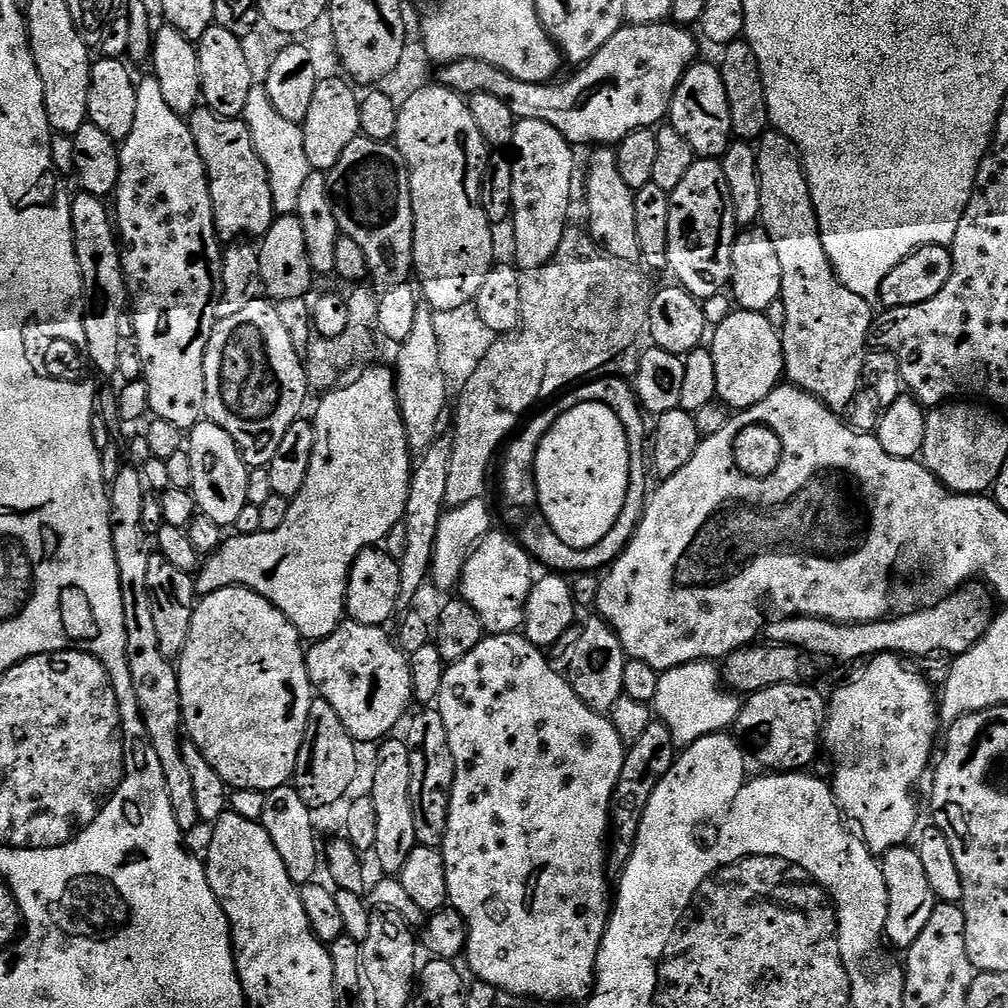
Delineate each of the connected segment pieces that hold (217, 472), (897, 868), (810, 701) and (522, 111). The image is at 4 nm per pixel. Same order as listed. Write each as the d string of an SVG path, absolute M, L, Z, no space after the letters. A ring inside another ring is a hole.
M201 422L190 429L186 451L192 471L191 494L196 500L199 515L211 518L222 526L235 525L238 514L248 505L248 473L234 438L222 430L222 426Z
M915 847L891 848L889 852L883 853L882 867L888 891L884 934L893 949L907 950L918 938L918 934L922 934L926 922L930 922L930 914L934 914L938 901L934 890L930 890L930 878L926 878L926 869Z
M775 684L751 693L740 705L740 716L734 725L737 737L743 738L742 744L749 753L756 755L761 769L773 773L795 772L807 769L807 764L816 760L816 751L822 748L822 721L826 716L826 696L808 684Z
M675 22L659 24L628 24L621 26L590 59L575 69L576 72L565 84L549 82L546 84L531 84L516 80L506 70L498 70L498 66L490 66L490 62L481 60L456 60L453 64L445 64L439 69L439 83L467 98L474 94L494 94L502 98L510 106L517 120L545 120L554 126L568 139L573 146L592 144L591 146L616 146L631 132L640 129L655 129L661 123L660 119L669 115L672 107L672 95L682 82L686 70L697 63L696 40L687 27Z

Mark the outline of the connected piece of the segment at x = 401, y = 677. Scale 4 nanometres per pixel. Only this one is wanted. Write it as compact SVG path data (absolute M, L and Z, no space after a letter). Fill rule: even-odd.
M344 622L334 630L334 634L330 634L325 640L315 641L306 652L313 689L318 693L319 699L334 706L338 718L342 718L342 726L346 726L353 740L361 745L375 745L383 741L392 733L398 720L409 713L408 707L413 707L414 704L409 657L400 651L395 639L389 633L387 636L384 631L383 627L375 624Z

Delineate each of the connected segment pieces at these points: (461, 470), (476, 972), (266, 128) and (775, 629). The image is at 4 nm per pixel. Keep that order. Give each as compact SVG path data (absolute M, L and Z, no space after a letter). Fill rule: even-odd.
M572 226L565 231L551 262L529 271L523 277L519 328L511 334L501 335L494 346L490 346L490 354L482 358L478 370L470 374L458 392L460 401L456 404L456 433L450 436L452 453L445 496L448 508L457 508L485 495L483 492L488 484L488 467L496 451L498 456L502 445L513 435L511 432L519 426L520 419L539 400L551 401L553 396L581 381L583 372L603 364L609 356L615 356L636 336L644 321L645 308L651 306L654 295L654 287L648 281L649 273L643 267L636 267L640 266L609 256L587 231L579 232Z
M488 634L465 657L445 667L438 711L442 714L442 722L446 722L446 738L450 738L450 754L454 754L456 767L442 845L446 866L446 890L448 904L462 914L468 927L466 961L468 960L469 966L472 967L472 976L475 979L492 983L501 993L509 992L512 996L584 1002L596 986L596 959L610 919L609 861L606 859L606 845L610 840L608 811L614 786L618 782L618 774L622 774L626 742L605 713L596 712L590 706L586 706L586 702L582 702L582 698L574 694L567 675L560 673L559 676L549 657L544 655L545 653L529 642L523 634Z
M262 84L252 86L242 118L254 139L256 153L267 168L268 181L271 182L271 197L274 198L277 215L295 213L299 191L312 171L306 156L303 127L282 118L282 114L274 109Z
M969 582L961 584L954 592L949 592L937 602L933 608L920 608L917 612L908 612L905 616L893 615L891 618L871 620L865 624L835 624L833 620L819 620L813 616L790 616L776 618L772 625L767 625L767 639L774 644L789 644L795 648L801 648L813 658L829 656L832 660L860 660L880 656L883 652L895 652L901 657L908 656L932 656L935 652L949 652L949 657L961 656L966 650L970 650L986 634L986 630L992 625L992 618L998 611L997 601L987 584L983 582Z

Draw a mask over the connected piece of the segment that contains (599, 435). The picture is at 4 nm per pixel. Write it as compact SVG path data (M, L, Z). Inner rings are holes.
M586 402L560 413L548 433L534 448L536 496L539 515L566 542L575 548L599 549L606 534L614 530L630 486L630 450L626 430L610 410L598 402Z

